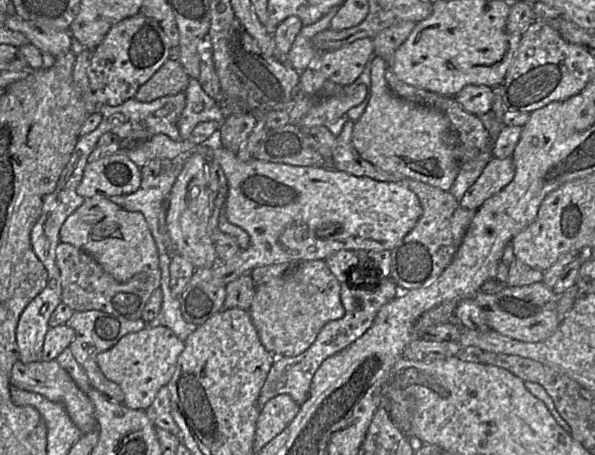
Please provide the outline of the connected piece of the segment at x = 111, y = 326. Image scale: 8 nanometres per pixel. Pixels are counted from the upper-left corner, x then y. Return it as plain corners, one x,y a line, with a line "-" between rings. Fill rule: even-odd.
90,310
82,312
76,311
65,325
72,328
76,333
75,339
69,345
69,349
76,361
86,372
91,387
95,388
113,401
123,403
124,393
122,389
118,384
105,377
98,366
97,356
100,353
111,349
124,336
148,327
147,323
141,318
137,320
129,320
123,317
107,314
103,311

